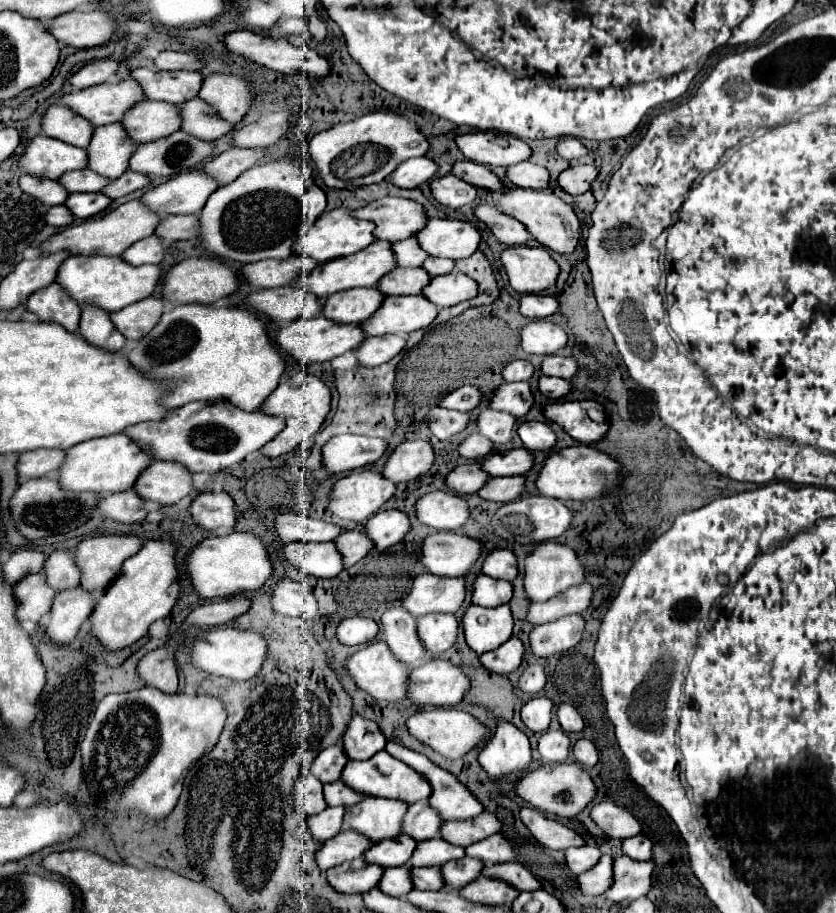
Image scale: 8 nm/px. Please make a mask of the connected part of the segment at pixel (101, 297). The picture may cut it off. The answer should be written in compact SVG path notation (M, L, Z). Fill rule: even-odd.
M69 256L59 272L57 282L81 304L97 304L99 308L107 312L117 312L133 302L139 302L153 294L161 278L161 266L159 264L145 264L145 266L131 266L119 256Z

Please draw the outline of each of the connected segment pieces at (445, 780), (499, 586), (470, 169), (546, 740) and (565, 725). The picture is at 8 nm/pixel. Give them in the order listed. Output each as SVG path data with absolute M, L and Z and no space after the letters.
M387 742L385 750L387 750L391 756L395 756L397 760L405 762L407 766L413 766L419 774L423 774L423 776L429 780L429 784L433 786L433 794L431 794L431 798L429 798L429 804L431 804L445 820L451 820L451 818L473 818L473 816L477 816L477 814L481 814L481 812L485 810L483 804L471 794L471 790L469 790L459 778L455 778L451 772L447 772L447 770L439 768L437 764L433 764L425 754L413 752L413 750L401 746L399 742Z
M479 574L473 586L473 604L477 606L501 606L507 604L513 596L513 584L505 580L493 580L485 574Z
M463 160L463 162L457 162L453 166L453 174L461 176L469 184L473 184L477 188L485 188L485 190L489 190L493 194L495 192L497 194L507 192L507 188L503 186L501 178L495 172L491 172L487 166L483 166L483 164L477 164L477 162L471 162L471 160Z
M547 730L539 738L537 750L543 762L565 762L571 750L571 740L563 730Z
M561 704L557 708L557 718L561 722L561 728L565 732L581 732L585 728L585 720L583 716L579 714L579 710L571 704Z

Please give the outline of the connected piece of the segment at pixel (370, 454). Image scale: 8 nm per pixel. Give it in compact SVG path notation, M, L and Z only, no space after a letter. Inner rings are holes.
M335 436L323 446L323 462L329 472L357 470L377 462L389 448L383 438L365 436Z

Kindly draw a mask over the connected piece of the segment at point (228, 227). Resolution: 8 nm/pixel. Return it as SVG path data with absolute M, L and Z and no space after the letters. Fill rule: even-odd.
M279 158L263 166L253 166L251 170L243 172L237 180L213 192L203 210L199 212L203 246L215 256L223 256L241 264L267 258L289 258L295 252L297 240L307 232L307 228L317 220L317 216L321 216L325 206L327 206L327 196L315 184L309 166L301 166L293 158Z

